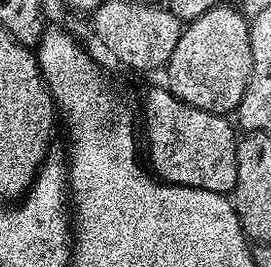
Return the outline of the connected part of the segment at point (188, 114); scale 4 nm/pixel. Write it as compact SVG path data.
M163 86L148 90L147 101L143 104L143 116L147 119L145 152L151 155L149 168L158 179L164 184L180 184L224 194L234 193L239 140L227 116L197 110L181 102Z

